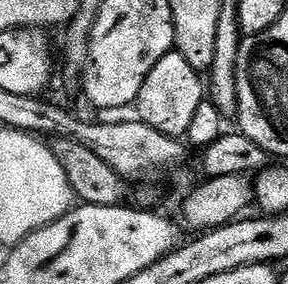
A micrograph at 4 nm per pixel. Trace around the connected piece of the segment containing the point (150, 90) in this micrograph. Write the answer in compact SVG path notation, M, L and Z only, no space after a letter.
M171 51L164 55L164 59L160 59L160 63L156 63L156 67L152 67L152 71L148 71L148 79L144 79L144 87L140 87L136 102L136 117L164 135L182 139L187 136L192 119L203 100L203 74L194 69L192 63L184 59L184 55Z

